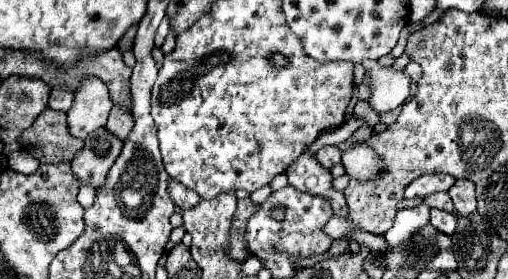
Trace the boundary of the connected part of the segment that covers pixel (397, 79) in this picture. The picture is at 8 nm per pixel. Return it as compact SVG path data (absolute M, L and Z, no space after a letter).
M376 60L362 62L368 78L370 78L370 96L368 104L378 112L392 112L400 104L404 104L410 96L410 78L404 70L396 70L392 66L380 66Z

